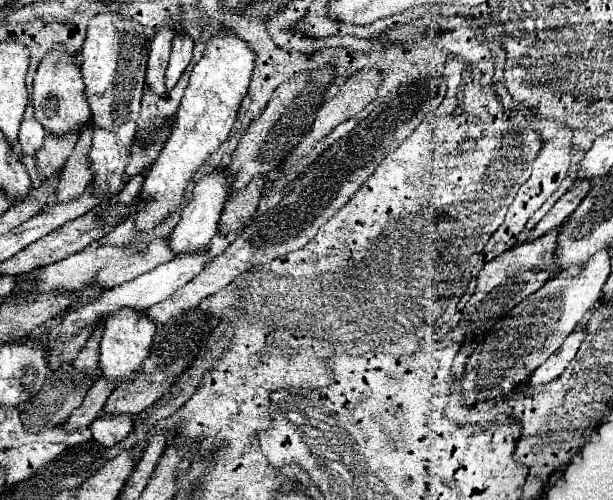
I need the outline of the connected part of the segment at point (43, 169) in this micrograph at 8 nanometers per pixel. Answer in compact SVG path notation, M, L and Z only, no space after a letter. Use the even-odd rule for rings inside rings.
M76 134L74 136L66 136L62 140L46 136L42 152L38 152L38 156L36 156L36 170L44 178L50 178L56 170L60 170L64 166L66 158L70 156L70 152L76 146L76 140L78 140Z

